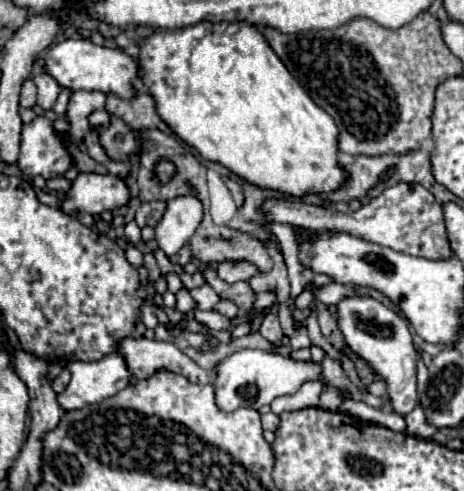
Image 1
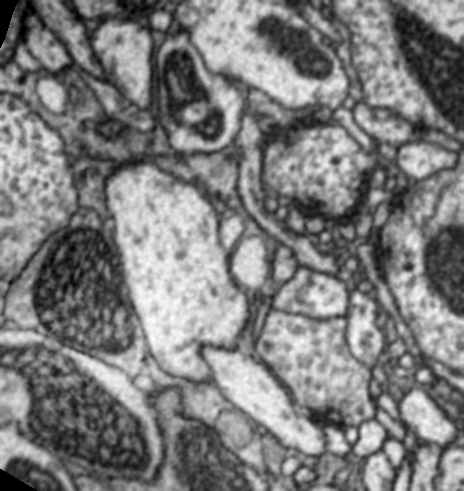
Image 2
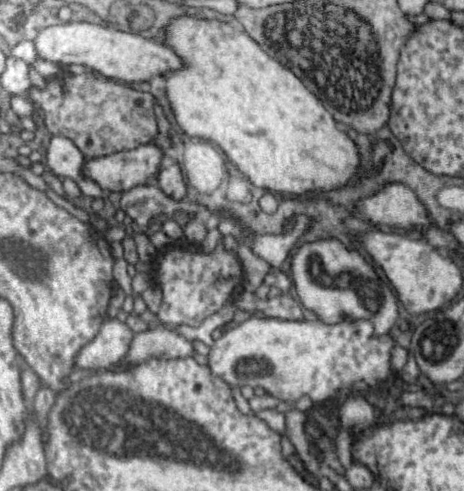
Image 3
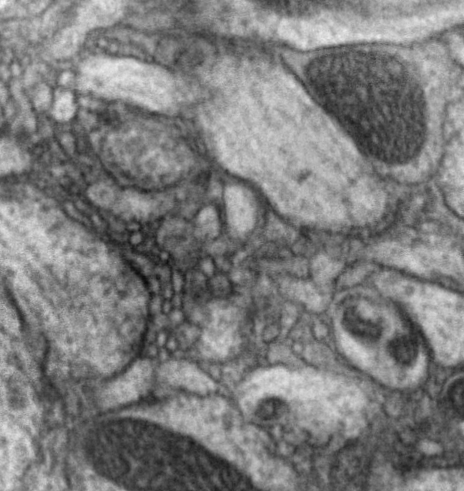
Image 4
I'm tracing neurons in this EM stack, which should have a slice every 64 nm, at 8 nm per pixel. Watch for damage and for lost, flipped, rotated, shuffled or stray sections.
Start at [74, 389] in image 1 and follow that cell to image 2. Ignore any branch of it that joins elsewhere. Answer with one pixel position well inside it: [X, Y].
[419, 158]

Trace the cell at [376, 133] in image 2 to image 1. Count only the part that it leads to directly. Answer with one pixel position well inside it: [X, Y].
[144, 357]

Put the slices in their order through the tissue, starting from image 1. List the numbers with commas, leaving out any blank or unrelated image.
1, 4, 3, 2

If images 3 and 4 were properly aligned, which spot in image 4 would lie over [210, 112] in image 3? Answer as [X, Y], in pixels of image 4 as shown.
[253, 153]

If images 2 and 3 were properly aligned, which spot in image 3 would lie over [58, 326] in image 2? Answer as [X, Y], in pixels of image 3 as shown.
[337, 9]

